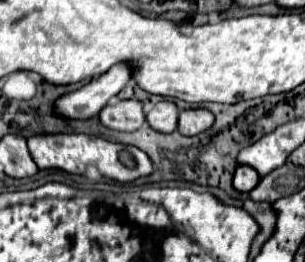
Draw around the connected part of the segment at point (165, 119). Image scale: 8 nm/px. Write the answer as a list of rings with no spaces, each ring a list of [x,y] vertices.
[[[163,100],[157,102],[153,110],[147,114],[147,122],[151,128],[159,132],[173,132],[177,128],[177,116],[179,116],[179,108],[171,100]]]

